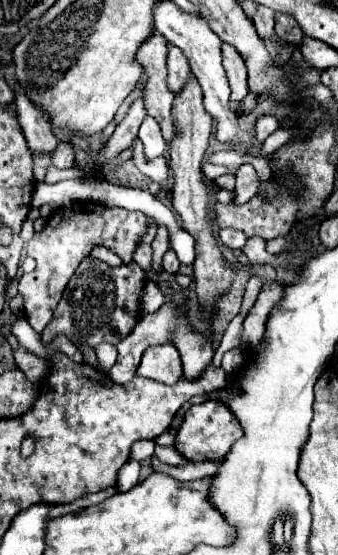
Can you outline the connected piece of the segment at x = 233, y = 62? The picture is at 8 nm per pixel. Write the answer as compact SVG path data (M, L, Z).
M222 44L222 66L226 70L230 88L232 88L232 104L238 104L248 94L248 82L246 82L246 66L242 56L238 56L238 50L230 44Z

